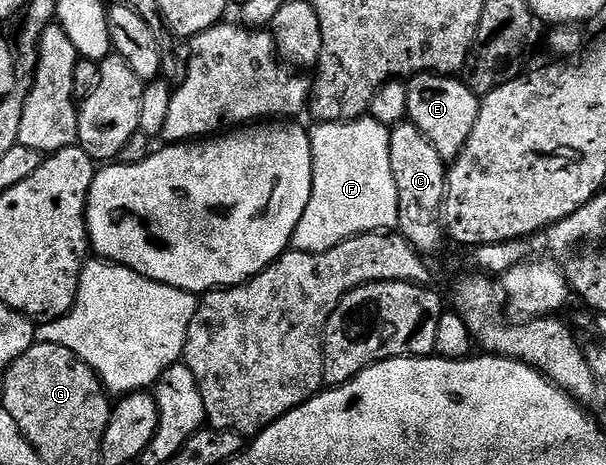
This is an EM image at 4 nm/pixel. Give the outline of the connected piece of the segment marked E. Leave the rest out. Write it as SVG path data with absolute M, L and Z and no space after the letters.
M416 74L407 82L409 104L406 121L412 122L431 141L444 160L458 158L479 115L480 95L475 95L465 83L457 79L445 74Z

